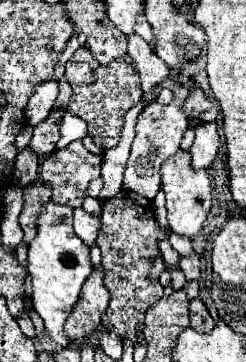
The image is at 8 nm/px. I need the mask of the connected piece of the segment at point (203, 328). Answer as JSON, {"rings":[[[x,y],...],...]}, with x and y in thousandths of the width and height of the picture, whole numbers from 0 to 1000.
{"rings":[[[809,823],[768,834],[768,873],[776,873],[776,906],[801,912],[809,923],[850,923],[874,906],[874,890],[866,890],[850,856],[833,851],[833,840]]]}

